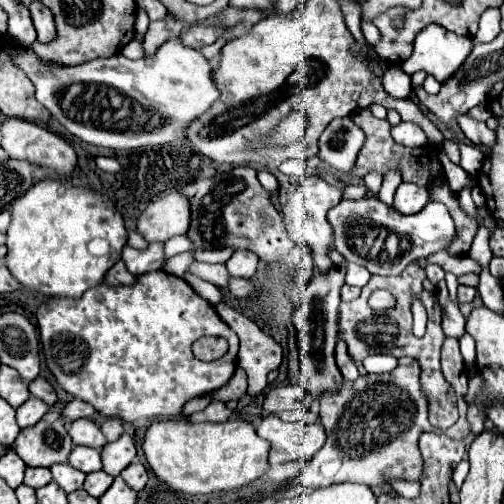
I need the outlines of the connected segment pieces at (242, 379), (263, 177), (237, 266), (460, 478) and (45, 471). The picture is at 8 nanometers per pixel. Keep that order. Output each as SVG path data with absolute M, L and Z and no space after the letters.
M237 368L233 378L221 390L213 392L213 398L223 400L223 402L227 402L227 400L239 400L245 394L245 390L247 390L247 374L241 368Z
M261 170L261 172L259 172L259 182L263 184L263 188L265 188L269 194L273 194L273 192L279 190L277 178L275 178L271 172L267 172L267 170Z
M237 250L229 260L227 260L227 270L231 276L235 278L251 278L257 270L257 262L259 258L249 252L249 250Z
M466 453L463 460L456 466L455 471L453 473L453 481L458 489L460 489L461 486L463 485L463 482L465 481L465 478L468 475L469 468L470 465Z
M27 468L25 470L25 480L23 480L23 484L27 484L27 486L31 486L31 488L41 488L41 486L45 486L45 484L49 484L51 482L51 472L49 472L49 468Z

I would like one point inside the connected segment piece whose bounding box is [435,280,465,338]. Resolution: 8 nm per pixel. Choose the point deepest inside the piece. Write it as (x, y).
(453, 322)

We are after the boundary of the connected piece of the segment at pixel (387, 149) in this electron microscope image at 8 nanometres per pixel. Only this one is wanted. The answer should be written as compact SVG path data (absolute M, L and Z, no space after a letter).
M363 108L363 110L357 110L353 112L351 120L365 132L365 146L361 146L361 152L357 154L357 164L355 164L355 174L359 178L363 178L367 172L381 172L385 174L387 170L391 168L397 168L403 172L403 180L405 182L415 182L419 186L425 186L425 188L431 188L435 184L437 178L443 176L443 166L439 162L439 156L435 152L435 148L403 148L401 144L397 144L393 138L391 138L391 124L387 120L377 120L371 110Z

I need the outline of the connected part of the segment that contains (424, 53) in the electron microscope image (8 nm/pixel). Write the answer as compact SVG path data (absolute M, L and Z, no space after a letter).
M429 24L417 34L415 50L411 58L401 64L401 70L407 74L425 70L435 80L447 82L457 68L461 68L471 48L471 38L457 36L437 24Z

